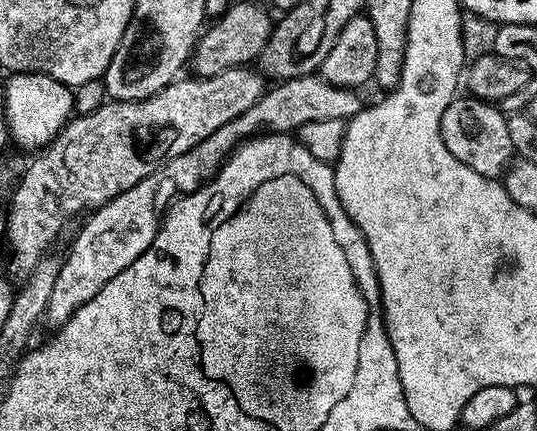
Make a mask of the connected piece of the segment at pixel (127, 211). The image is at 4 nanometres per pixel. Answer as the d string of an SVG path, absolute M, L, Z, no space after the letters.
M309 74L299 78L288 78L271 85L266 93L248 108L236 120L216 128L208 140L196 144L188 152L176 156L146 176L140 183L128 188L120 196L114 197L106 205L93 211L82 223L82 228L74 238L68 254L63 257L60 273L56 276L55 287L48 298L44 320L46 324L57 328L66 323L83 304L100 292L101 288L118 276L133 260L151 246L156 238L165 213L172 203L183 194L205 186L215 177L218 169L234 153L239 144L263 133L290 134L313 121L349 120L362 111L364 99L357 89L349 86L337 86L324 80L318 74Z

